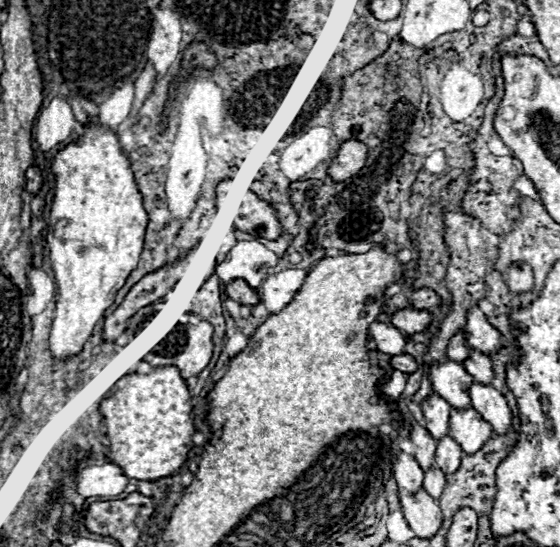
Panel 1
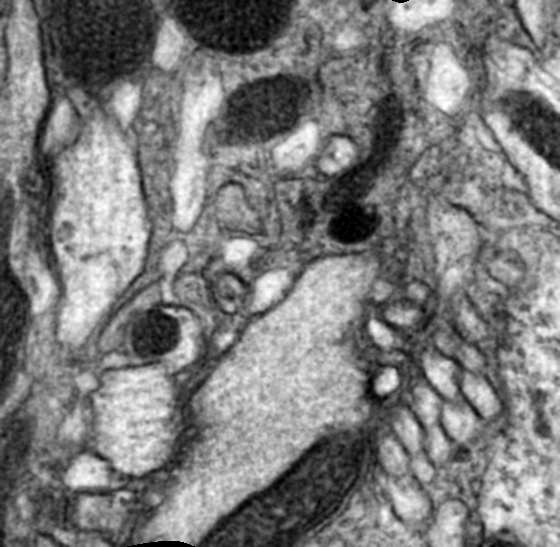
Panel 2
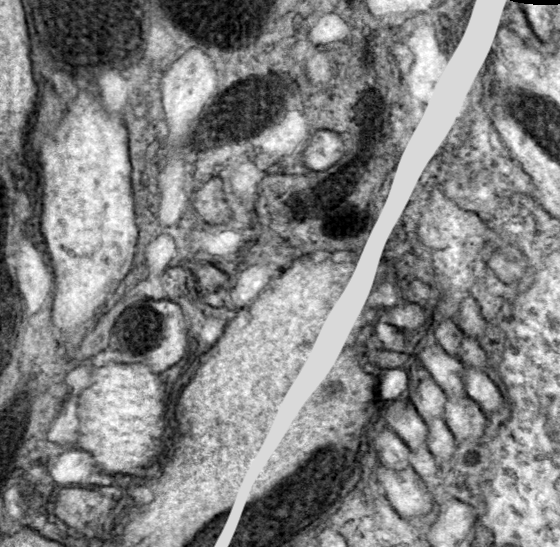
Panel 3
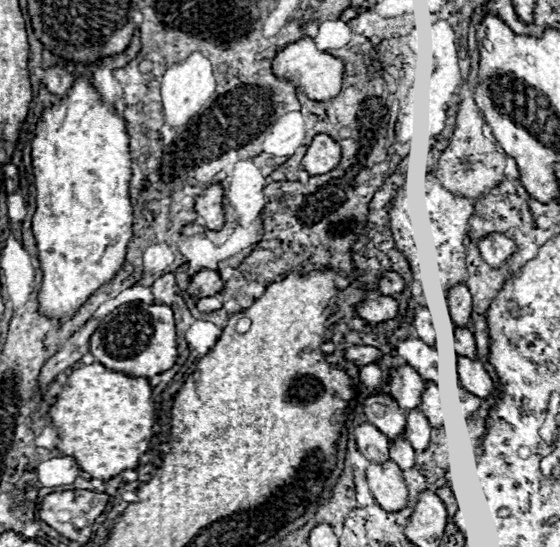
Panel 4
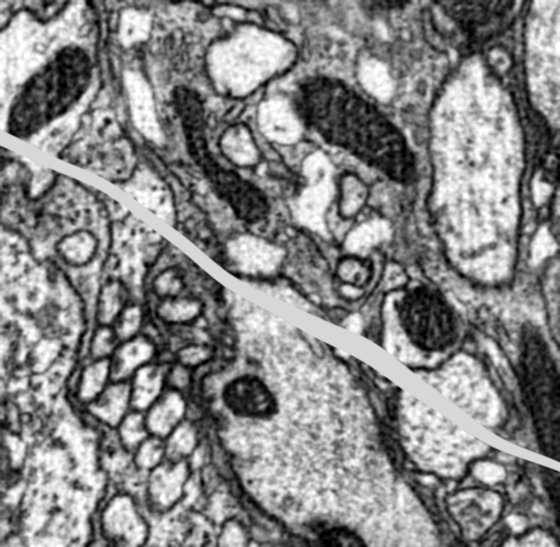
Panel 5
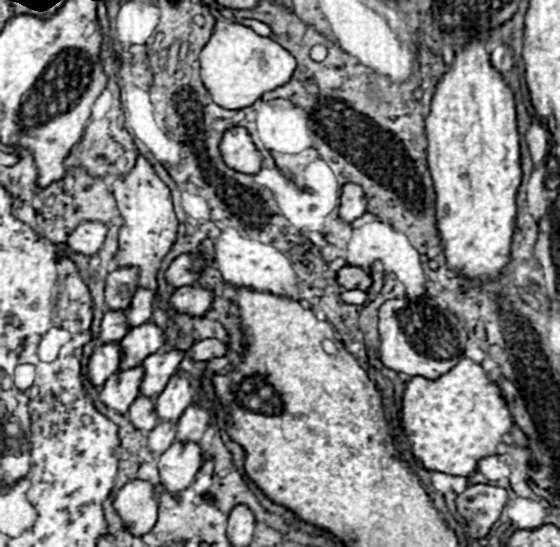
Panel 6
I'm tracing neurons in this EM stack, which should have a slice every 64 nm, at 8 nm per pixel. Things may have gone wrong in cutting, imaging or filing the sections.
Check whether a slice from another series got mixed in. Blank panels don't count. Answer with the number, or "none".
none

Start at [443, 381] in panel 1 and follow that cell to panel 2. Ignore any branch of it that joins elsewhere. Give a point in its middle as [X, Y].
[443, 374]

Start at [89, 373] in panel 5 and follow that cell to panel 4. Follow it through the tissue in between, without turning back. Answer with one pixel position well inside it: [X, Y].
[473, 377]

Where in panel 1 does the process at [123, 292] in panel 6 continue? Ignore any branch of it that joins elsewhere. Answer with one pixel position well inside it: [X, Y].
[482, 337]

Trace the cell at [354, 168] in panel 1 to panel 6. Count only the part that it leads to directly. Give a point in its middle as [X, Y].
[238, 150]

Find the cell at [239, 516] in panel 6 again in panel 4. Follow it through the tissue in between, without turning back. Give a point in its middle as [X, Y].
[323, 543]

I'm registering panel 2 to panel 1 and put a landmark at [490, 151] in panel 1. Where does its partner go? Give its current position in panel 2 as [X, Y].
[483, 146]

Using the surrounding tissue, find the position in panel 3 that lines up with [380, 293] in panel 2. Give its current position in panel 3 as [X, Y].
[390, 297]

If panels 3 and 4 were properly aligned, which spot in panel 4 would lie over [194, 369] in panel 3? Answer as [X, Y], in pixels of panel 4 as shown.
[190, 374]

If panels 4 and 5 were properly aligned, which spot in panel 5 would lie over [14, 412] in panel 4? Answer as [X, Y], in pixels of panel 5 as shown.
[530, 403]

